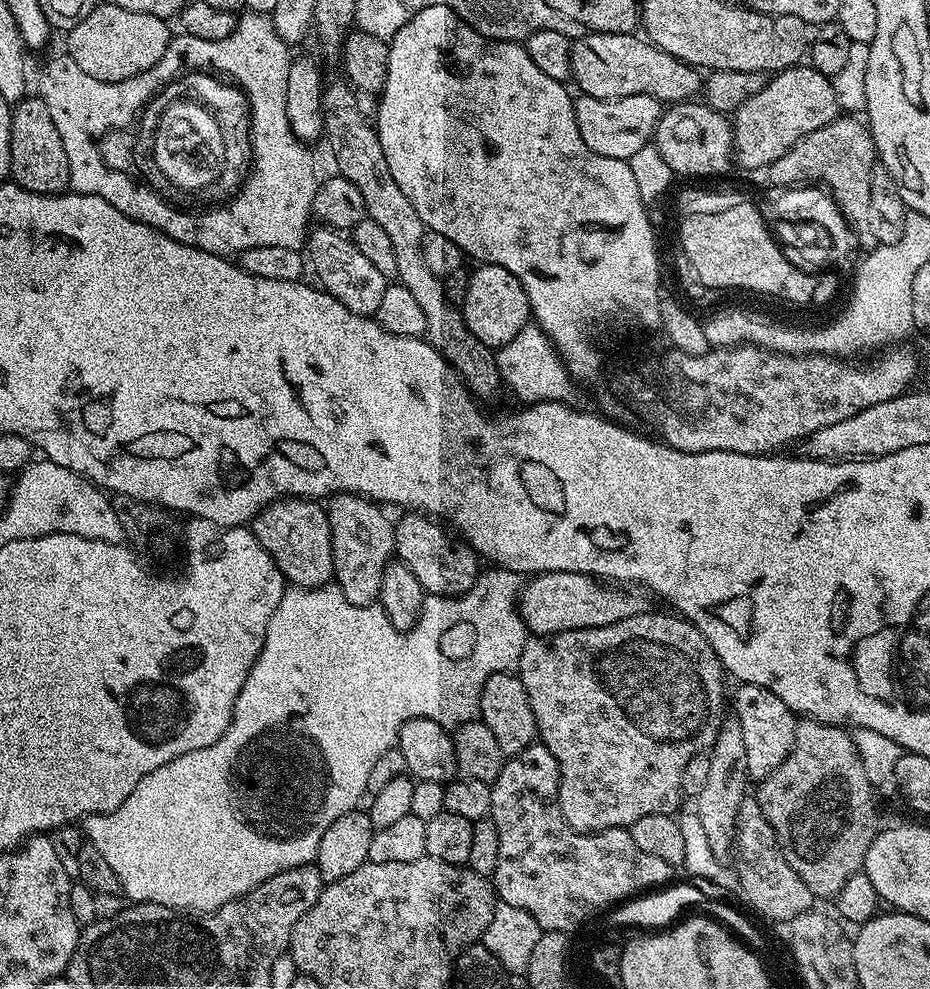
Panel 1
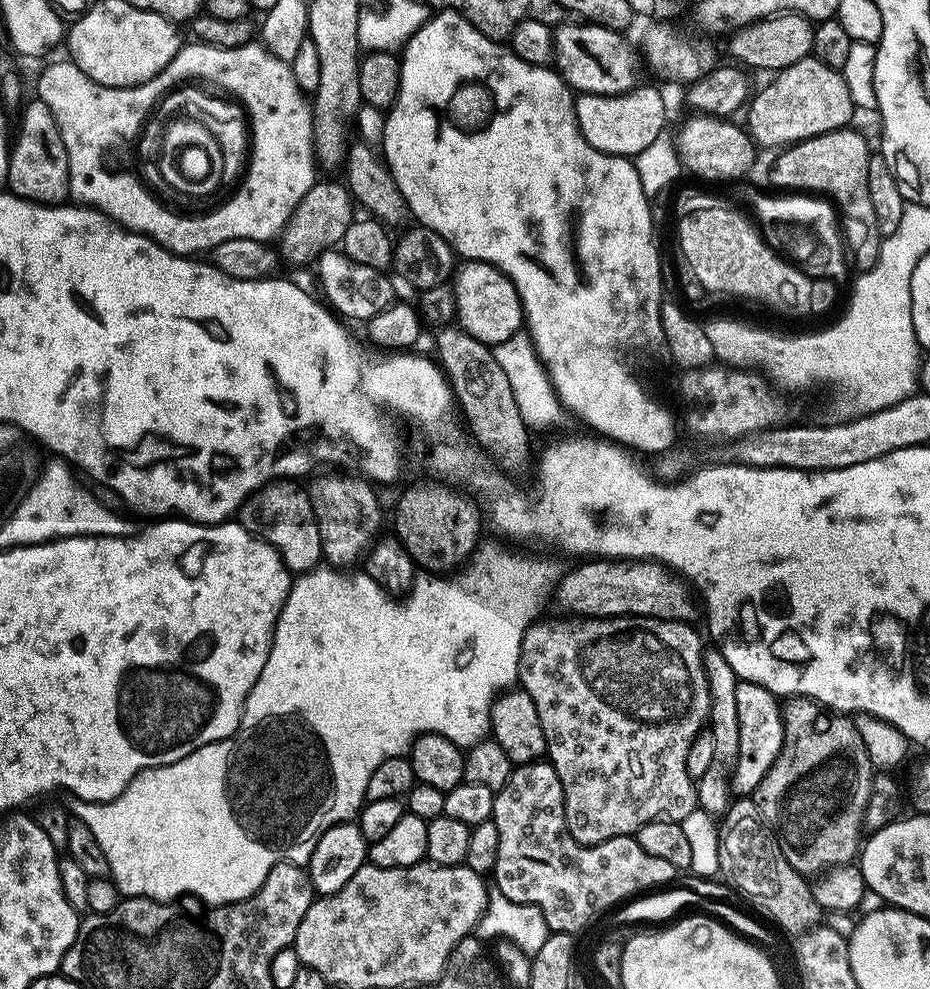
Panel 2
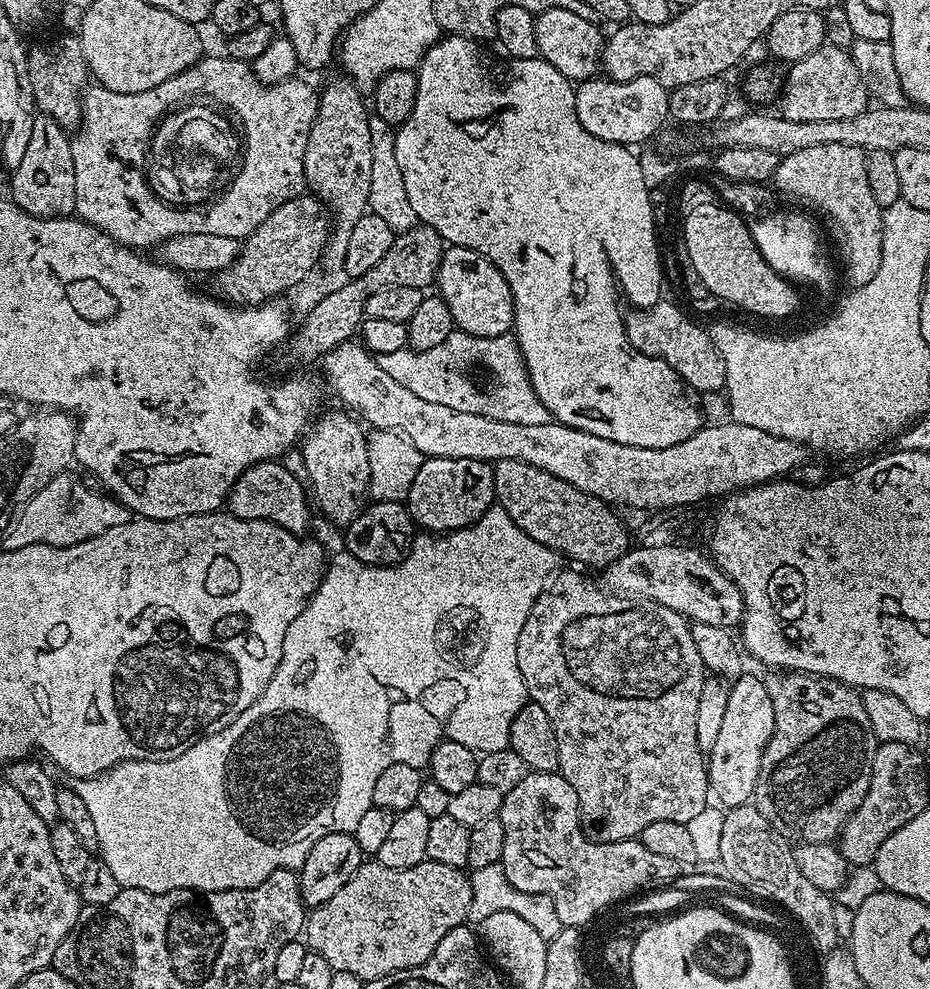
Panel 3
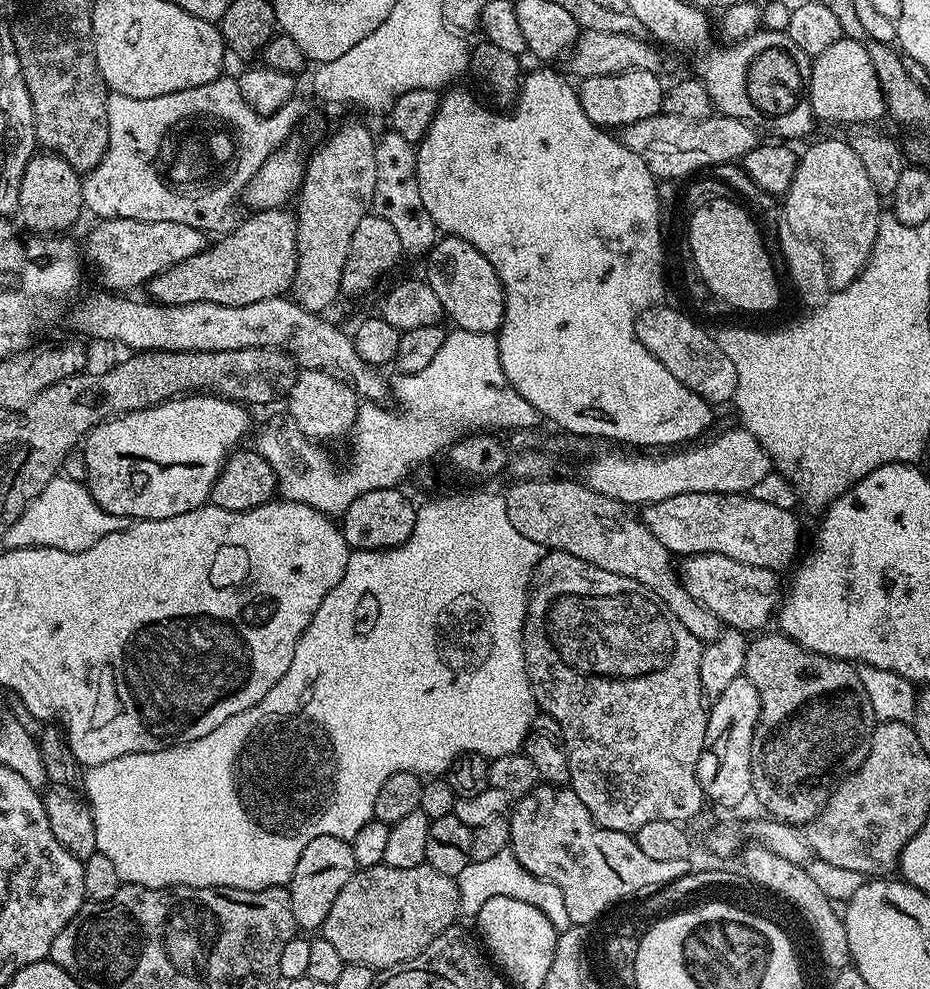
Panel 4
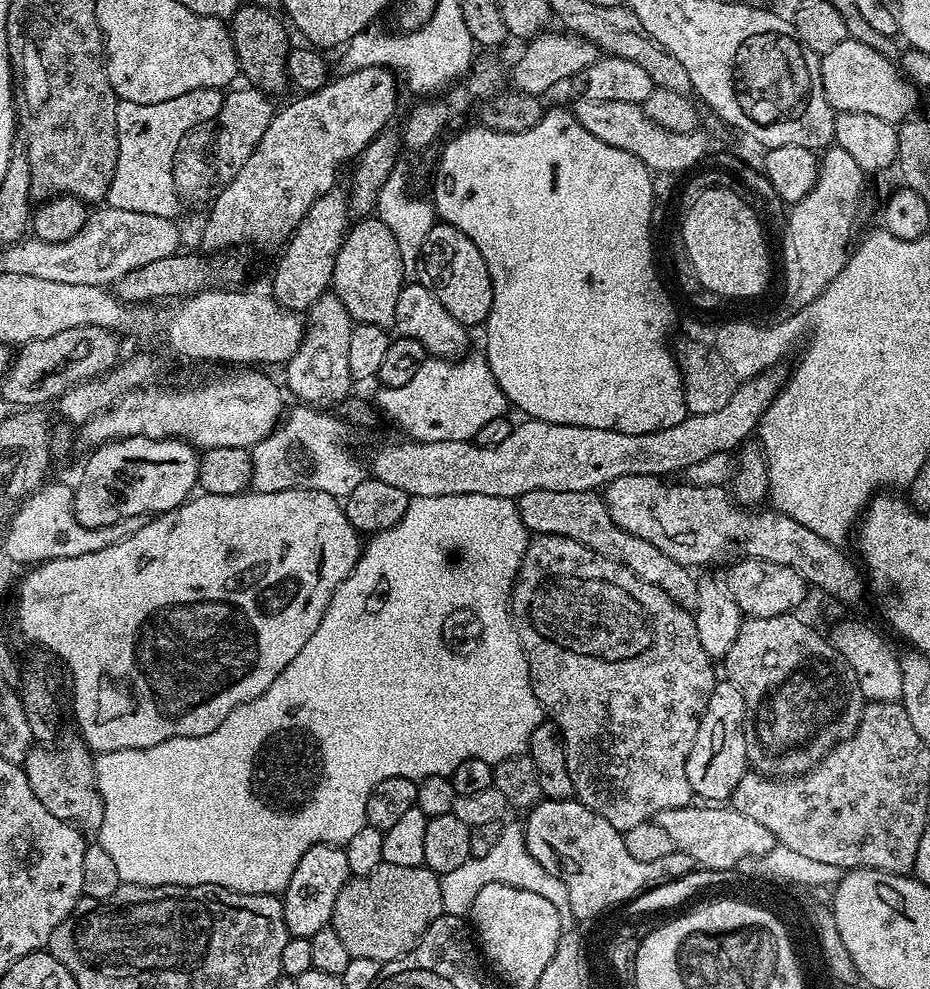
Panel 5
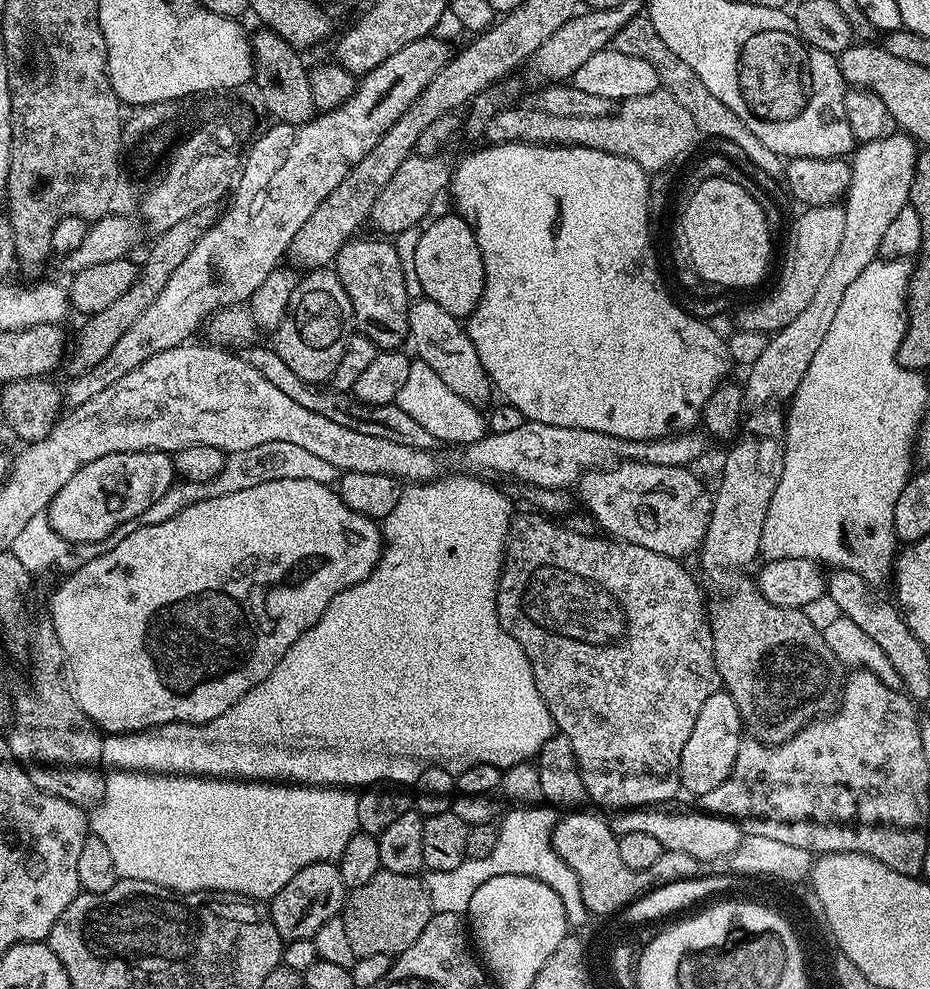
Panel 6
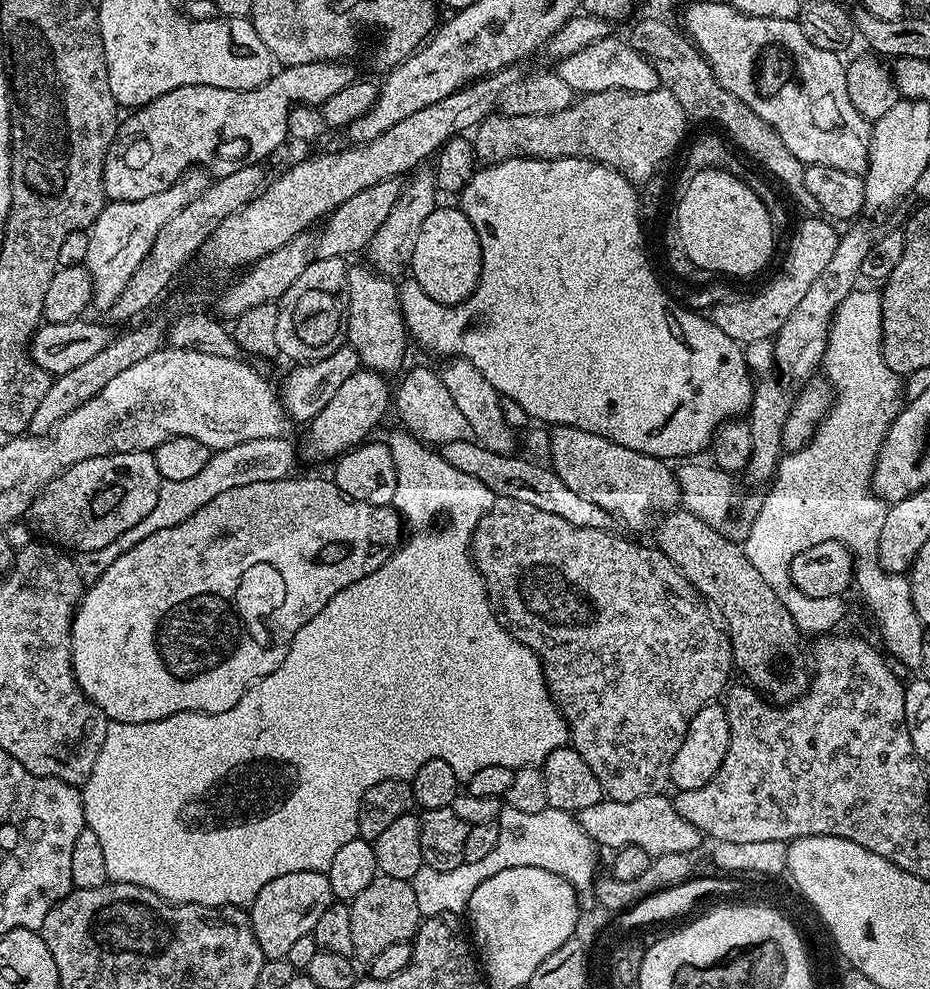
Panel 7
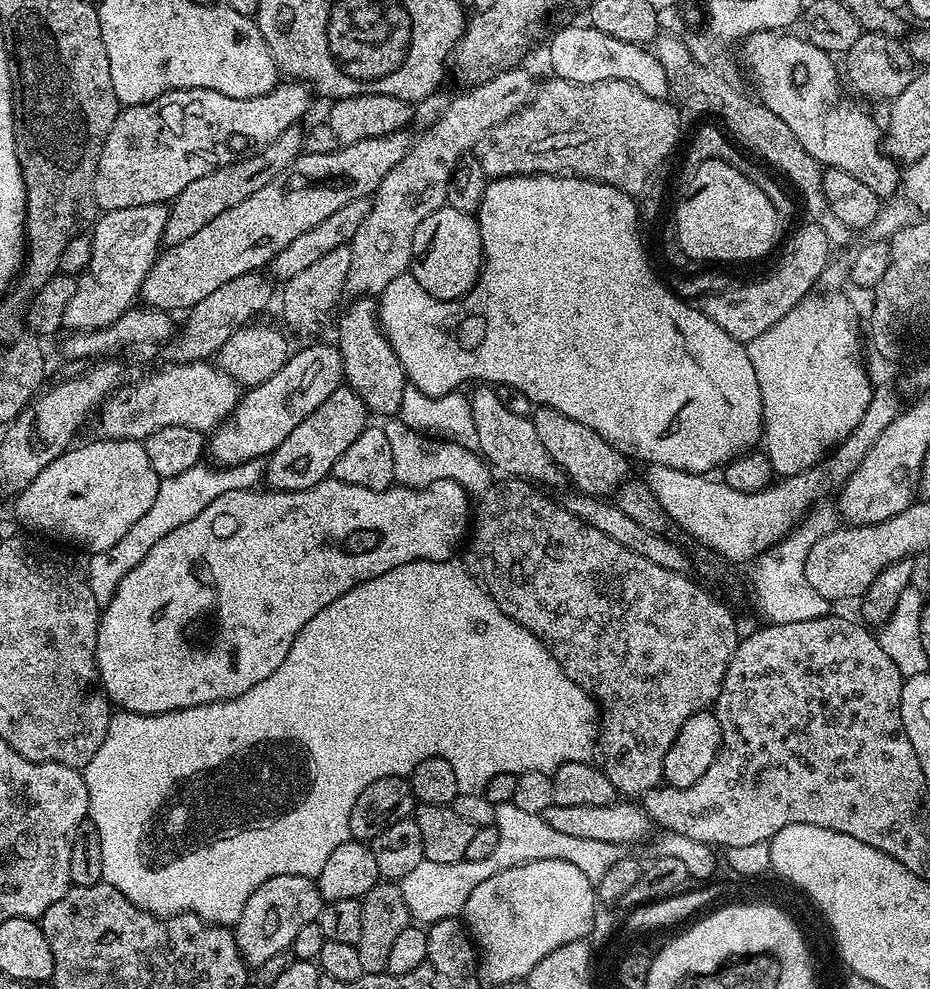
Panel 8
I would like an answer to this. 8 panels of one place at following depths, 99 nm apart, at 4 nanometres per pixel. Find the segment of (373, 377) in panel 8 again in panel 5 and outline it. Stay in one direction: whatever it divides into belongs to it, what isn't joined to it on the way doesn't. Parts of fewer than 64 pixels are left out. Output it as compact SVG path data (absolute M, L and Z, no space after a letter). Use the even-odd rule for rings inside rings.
M360 218L344 233L344 241L334 258L334 274L332 275L331 291L346 306L356 324L377 324L379 328L391 329L395 325L394 310L398 307L398 294L405 286L401 251L397 240L385 222L377 218Z

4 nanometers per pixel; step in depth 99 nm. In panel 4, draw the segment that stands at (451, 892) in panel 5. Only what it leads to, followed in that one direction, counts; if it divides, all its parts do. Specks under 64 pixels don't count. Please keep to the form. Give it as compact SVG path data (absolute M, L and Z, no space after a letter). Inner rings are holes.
M510 850L500 854L494 854L494 858L486 858L486 862L473 860L466 866L466 870L459 872L454 878L458 886L458 906L460 916L474 918L478 910L490 898L518 898L518 902L530 902L530 906L536 906L550 918L550 922L557 930L573 927L570 914L566 914L566 902L562 898L562 890L554 886L554 882L538 878L518 862L518 858Z

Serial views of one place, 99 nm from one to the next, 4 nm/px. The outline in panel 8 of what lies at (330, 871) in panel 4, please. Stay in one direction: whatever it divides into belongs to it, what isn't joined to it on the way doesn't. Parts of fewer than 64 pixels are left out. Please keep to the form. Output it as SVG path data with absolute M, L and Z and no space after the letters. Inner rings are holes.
M278 874L278 878L262 882L262 886L246 898L246 906L242 906L242 914L234 925L238 950L244 955L249 969L262 966L262 962L274 958L274 954L289 951L298 930L319 921L325 903L320 888L311 876Z

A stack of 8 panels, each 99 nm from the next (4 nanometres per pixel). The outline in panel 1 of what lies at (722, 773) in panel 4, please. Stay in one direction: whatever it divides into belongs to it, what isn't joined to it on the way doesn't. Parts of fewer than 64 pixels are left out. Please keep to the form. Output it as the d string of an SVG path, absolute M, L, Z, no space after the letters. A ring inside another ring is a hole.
M740 684L736 692L734 719L742 726L742 739L746 741L746 766L753 781L765 780L790 754L794 746L794 734L798 723L797 713L791 712L770 690L753 684Z

